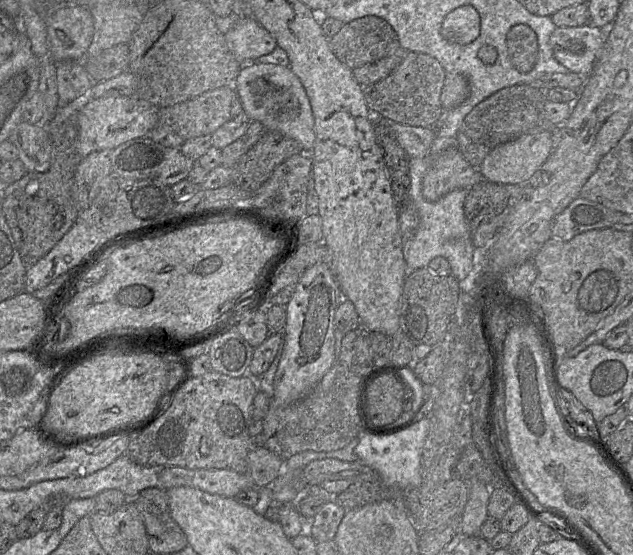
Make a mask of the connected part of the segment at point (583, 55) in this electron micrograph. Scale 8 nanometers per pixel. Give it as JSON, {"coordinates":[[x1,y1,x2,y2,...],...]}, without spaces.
{"coordinates":[[584,24,578,27,557,27,550,36,554,58,570,72,588,76,603,46,599,27]]}

